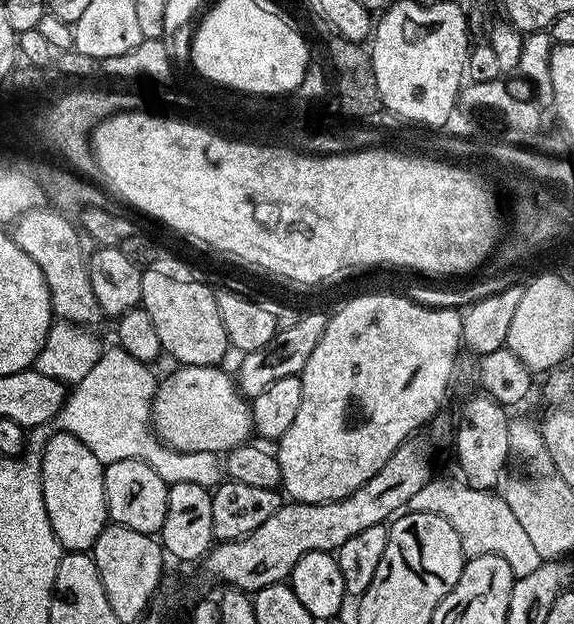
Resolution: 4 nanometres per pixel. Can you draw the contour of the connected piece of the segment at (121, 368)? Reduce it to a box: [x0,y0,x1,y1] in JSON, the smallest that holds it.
[51,344,225,488]

